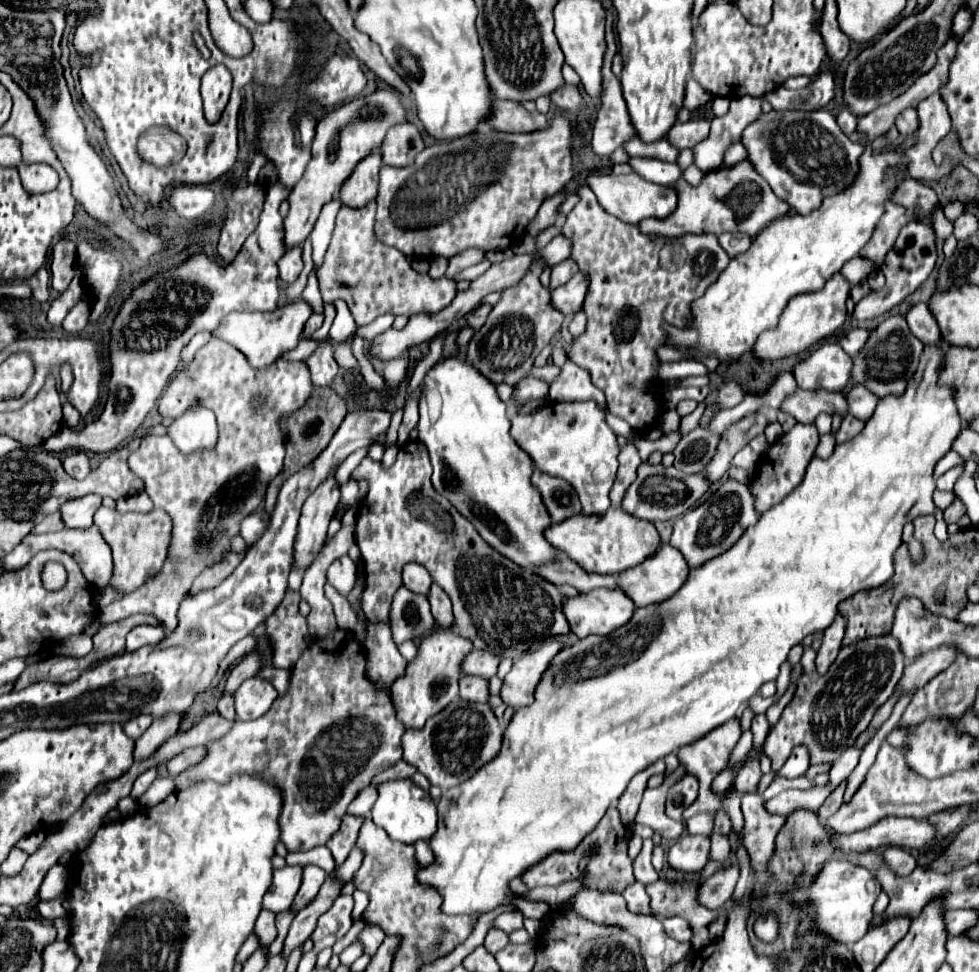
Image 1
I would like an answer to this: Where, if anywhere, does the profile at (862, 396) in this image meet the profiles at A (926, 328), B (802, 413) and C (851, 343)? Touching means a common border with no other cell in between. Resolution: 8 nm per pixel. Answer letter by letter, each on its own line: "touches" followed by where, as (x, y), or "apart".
A: apart
B: touches (846, 403)
C: apart

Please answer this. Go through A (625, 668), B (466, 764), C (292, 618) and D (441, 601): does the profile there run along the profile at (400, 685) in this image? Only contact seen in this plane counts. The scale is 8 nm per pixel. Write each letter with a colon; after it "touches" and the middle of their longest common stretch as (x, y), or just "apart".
A: apart
B: touches (433, 715)
C: apart
D: touches (445, 626)

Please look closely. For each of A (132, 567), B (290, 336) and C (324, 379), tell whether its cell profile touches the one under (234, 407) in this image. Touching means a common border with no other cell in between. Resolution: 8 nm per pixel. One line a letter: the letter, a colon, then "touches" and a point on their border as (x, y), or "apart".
A: touches (168, 550)
B: touches (243, 354)
C: touches (308, 371)

